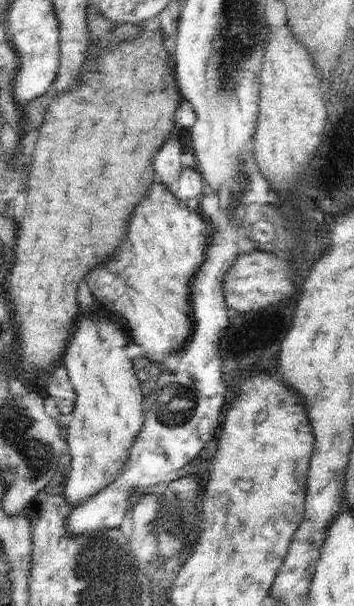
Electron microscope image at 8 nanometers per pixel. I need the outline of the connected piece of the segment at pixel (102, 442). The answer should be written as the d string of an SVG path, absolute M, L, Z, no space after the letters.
M90 312L78 316L69 344L65 348L64 366L76 393L73 419L65 427L71 465L64 495L72 503L72 508L85 503L117 478L118 473L124 469L128 451L136 440L136 435L144 426L143 398L146 391L142 389L140 380L136 377L134 362L126 353L126 348L131 343L127 327L116 315L108 312Z

